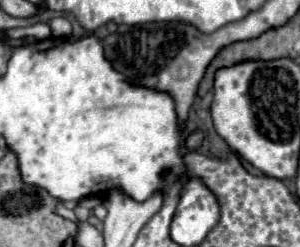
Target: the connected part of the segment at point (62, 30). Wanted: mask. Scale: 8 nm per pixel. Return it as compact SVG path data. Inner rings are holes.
M57 16L57 18L51 18L49 20L49 28L53 32L53 38L71 38L71 22L63 16Z

